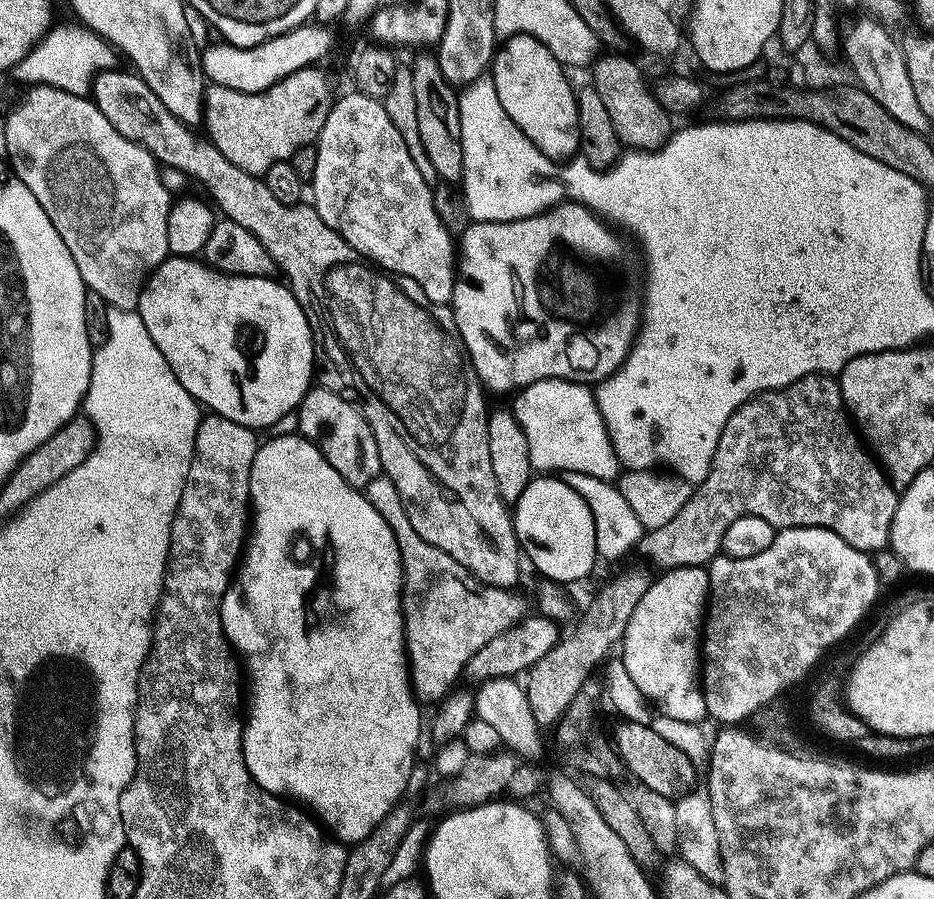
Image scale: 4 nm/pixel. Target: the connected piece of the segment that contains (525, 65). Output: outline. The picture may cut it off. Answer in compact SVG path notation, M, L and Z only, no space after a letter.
M513 36L503 41L502 47L495 55L495 61L490 69L490 78L495 82L498 90L498 98L502 98L502 110L510 114L514 126L542 150L550 159L557 162L568 162L581 151L580 143L580 115L578 114L577 89L572 89L572 84L568 81L569 73L563 64L538 42L538 38L533 36Z

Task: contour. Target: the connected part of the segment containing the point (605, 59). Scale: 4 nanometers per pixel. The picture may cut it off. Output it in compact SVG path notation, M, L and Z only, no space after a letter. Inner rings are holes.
M604 54L591 65L591 72L591 83L596 92L602 94L602 102L606 102L606 110L610 110L614 130L618 130L618 138L625 149L655 152L668 143L674 134L673 117L659 104L653 93L644 88L644 76L634 61L627 60L624 56Z

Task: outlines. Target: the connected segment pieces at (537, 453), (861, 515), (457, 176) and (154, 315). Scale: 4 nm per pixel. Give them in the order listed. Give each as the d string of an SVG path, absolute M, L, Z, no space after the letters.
M543 380L531 384L515 397L514 413L529 442L529 454L533 469L540 474L563 474L577 472L590 474L599 480L615 481L621 475L622 465L612 445L610 434L604 425L600 407L596 405L595 391L587 384L576 384L573 380Z
M807 376L798 382L794 382L788 388L780 389L778 392L765 392L764 395L751 400L750 403L743 404L734 413L726 426L726 430L720 436L718 450L714 454L714 462L706 482L702 482L693 491L690 502L686 502L686 506L682 506L682 514L678 514L678 518L674 518L674 522L670 522L667 526L662 526L658 530L648 532L645 535L640 542L639 551L644 552L645 558L643 559L656 570L672 572L676 568L703 568L721 555L723 538L726 537L726 532L730 526L733 526L734 522L737 522L740 518L754 515L755 518L762 518L763 521L770 522L770 525L777 530L786 528L821 528L822 530L830 530L834 534L838 534L846 542L850 542L850 546L854 546L854 550L875 554L887 549L892 543L892 523L894 522L894 514L898 514L900 497L901 493L896 485L889 480L887 472L878 463L877 457L866 447L848 407L844 405L844 395L840 389L839 379L832 376Z
M430 53L420 57L413 62L411 69L414 74L414 95L417 97L418 126L427 157L443 183L459 185L465 172L459 95L445 78L437 55Z
M169 257L169 260L159 267L158 271L149 280L147 287L144 288L137 311L140 313L142 322L146 325L147 333L150 334L150 338L153 338L158 350L162 351L166 362L174 370L178 382L182 382L182 386L186 386L189 394L209 413L226 418L230 422L238 422L238 426L246 426L253 430L274 427L279 420L286 419L291 412L293 415L299 409L300 403L304 400L304 395L314 384L314 373L316 371L315 341L312 338L310 322L302 310L298 298L292 293L291 287L287 283L279 284L276 278L229 278L227 275L213 271L206 266L184 268L184 262L183 257Z

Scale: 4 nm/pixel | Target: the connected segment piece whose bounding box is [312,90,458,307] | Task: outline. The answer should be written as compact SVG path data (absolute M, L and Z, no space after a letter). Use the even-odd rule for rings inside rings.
M358 90L353 93L333 105L317 141L314 207L366 260L418 282L429 304L447 307L453 298L458 258L455 239L438 212L435 191L414 163L383 101Z

